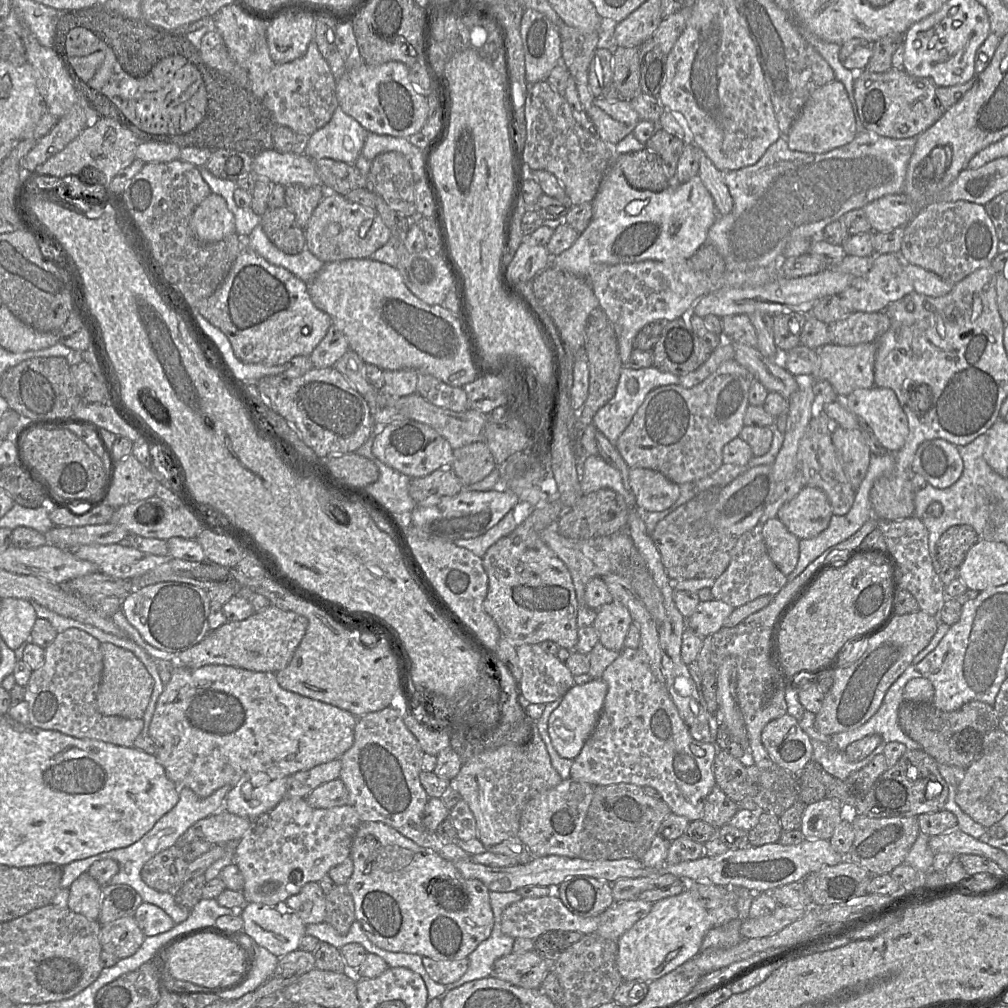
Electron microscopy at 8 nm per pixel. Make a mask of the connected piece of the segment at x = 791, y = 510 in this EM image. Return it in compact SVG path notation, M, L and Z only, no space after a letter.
M804 486L799 493L778 511L777 518L798 539L810 539L824 531L833 515L824 491Z

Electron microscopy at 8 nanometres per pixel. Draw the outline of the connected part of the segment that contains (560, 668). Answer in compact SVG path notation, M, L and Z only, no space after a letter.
M539 644L516 647L518 666L521 670L519 694L524 704L547 704L562 698L575 685L574 676L556 655L543 651Z

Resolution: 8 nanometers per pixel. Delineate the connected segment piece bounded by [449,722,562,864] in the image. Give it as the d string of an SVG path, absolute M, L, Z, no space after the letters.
M531 722L528 742L504 744L475 755L462 764L449 786L468 804L476 822L476 838L485 850L511 857L517 864L526 864L535 857L518 837L521 813L531 798L556 787L561 781L561 776L551 764L536 722Z

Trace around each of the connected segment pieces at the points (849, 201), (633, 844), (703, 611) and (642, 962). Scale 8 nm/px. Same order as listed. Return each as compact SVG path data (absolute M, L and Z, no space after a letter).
M803 26L800 27L803 37L832 67L836 80L845 86L855 115L857 135L852 142L844 146L823 154L816 154L791 150L788 145L788 134L781 134L755 164L724 171L724 179L733 198L733 208L728 214L717 217L709 229L707 244L714 246L723 257L726 271L746 271L761 267L777 270L790 242L797 239L809 239L812 244L823 241L824 228L829 223L839 220L845 213L862 209L886 195L903 192L908 164L914 152L917 137L894 139L866 129L860 120L854 97L854 82L857 73L845 68L840 62L840 45L823 41Z
M630 783L594 786L593 799L584 820L582 848L579 858L584 860L640 859L650 848L665 818L671 813L666 802L655 799L643 792L642 787Z
M720 600L701 601L695 612L686 619L686 628L705 637L718 632L734 607Z
M690 891L655 902L648 915L638 920L617 940L617 968L624 981L643 980L652 982L675 970L701 951L702 941L710 929L710 910Z

